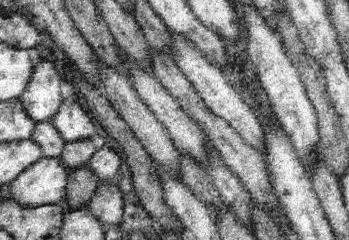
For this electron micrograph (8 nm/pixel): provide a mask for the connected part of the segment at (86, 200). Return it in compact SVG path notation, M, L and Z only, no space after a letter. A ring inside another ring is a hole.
M89 163L69 171L67 192L62 203L65 210L74 211L87 208L99 183Z

